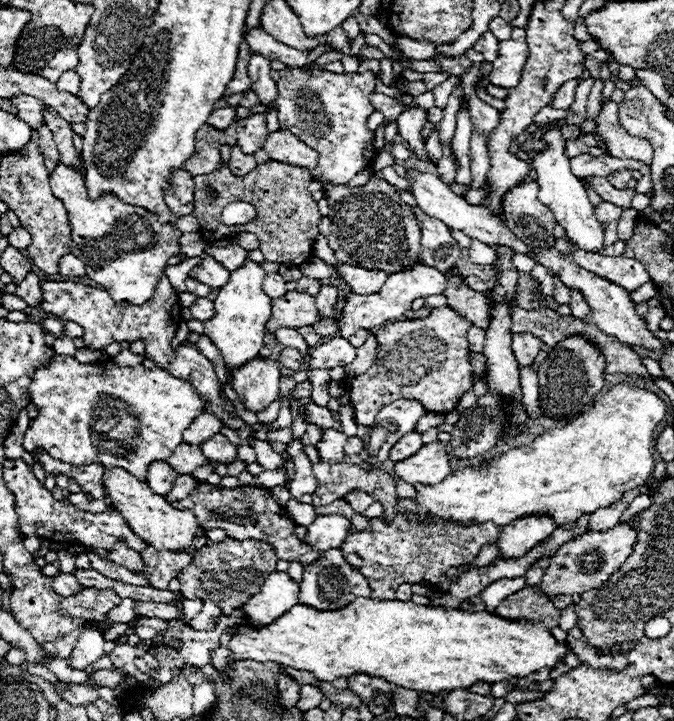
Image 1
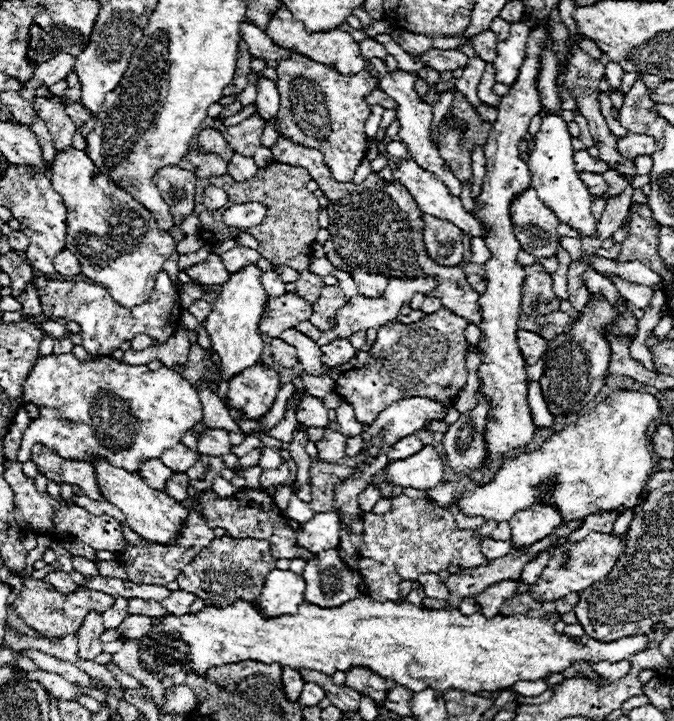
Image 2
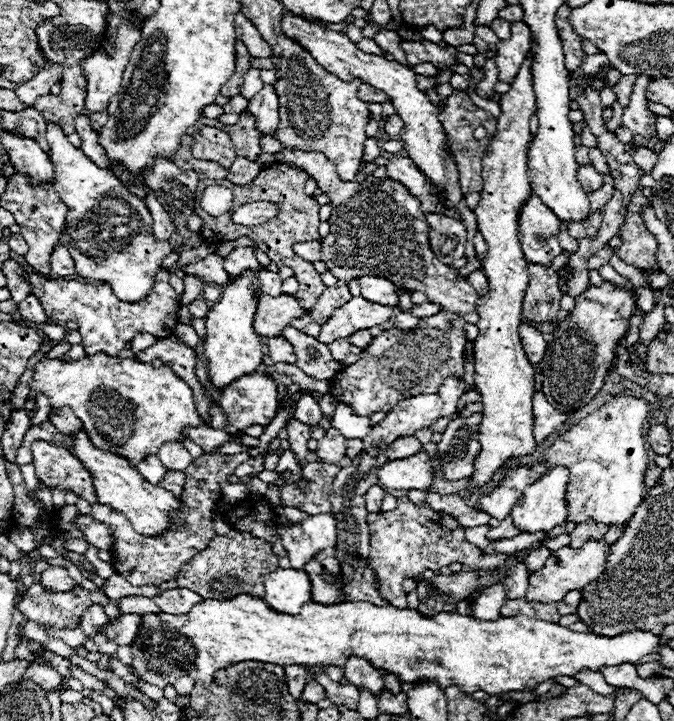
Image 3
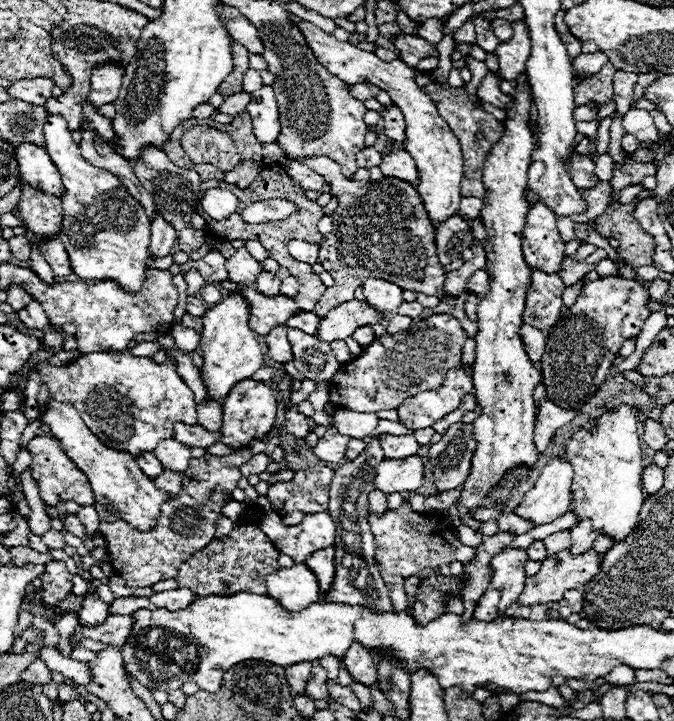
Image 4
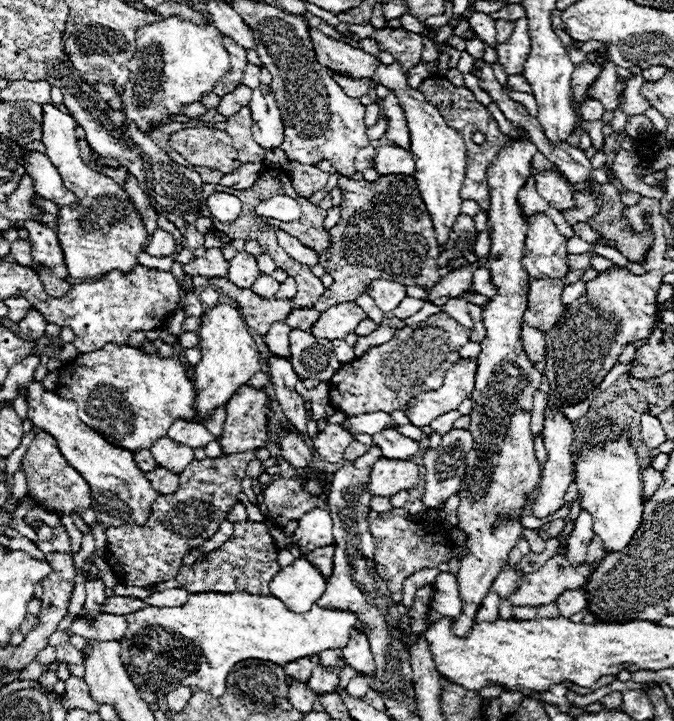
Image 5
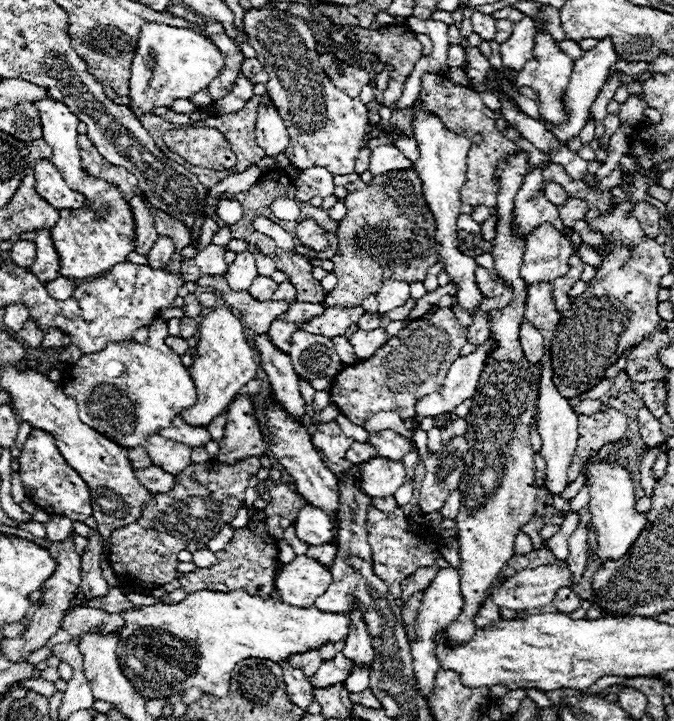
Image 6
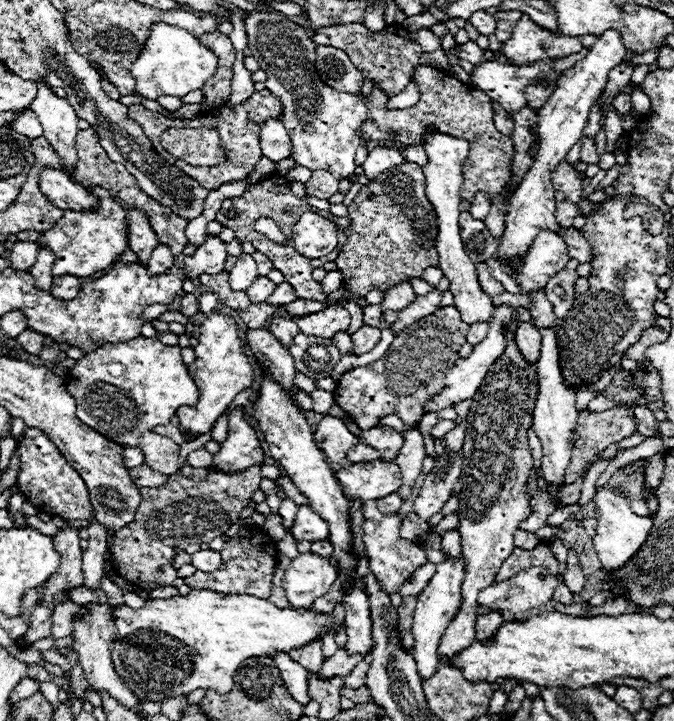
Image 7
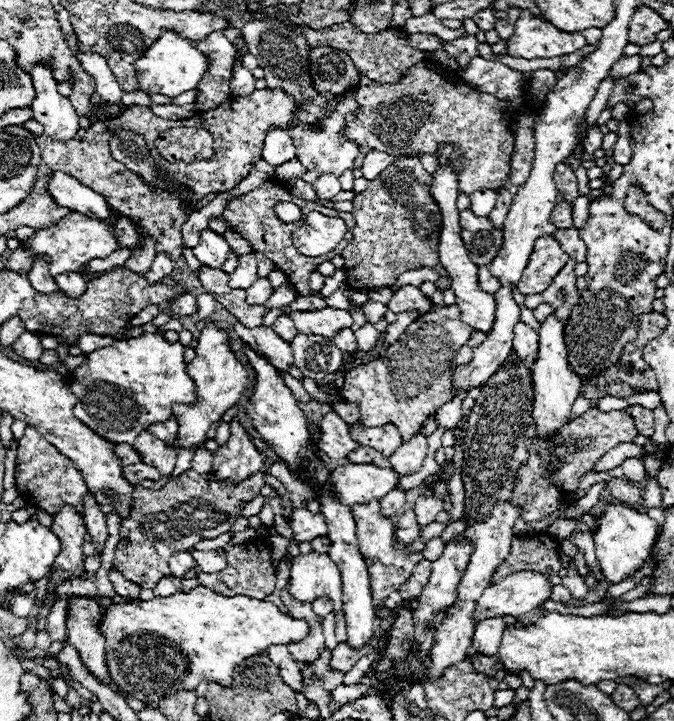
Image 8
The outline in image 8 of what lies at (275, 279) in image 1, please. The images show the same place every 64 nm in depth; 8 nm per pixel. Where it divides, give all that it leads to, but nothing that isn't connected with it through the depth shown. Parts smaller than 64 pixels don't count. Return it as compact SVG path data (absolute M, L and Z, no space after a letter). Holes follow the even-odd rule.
M260 278L250 288L246 288L246 302L250 306L262 306L272 296L272 292L274 290L272 290L268 278Z

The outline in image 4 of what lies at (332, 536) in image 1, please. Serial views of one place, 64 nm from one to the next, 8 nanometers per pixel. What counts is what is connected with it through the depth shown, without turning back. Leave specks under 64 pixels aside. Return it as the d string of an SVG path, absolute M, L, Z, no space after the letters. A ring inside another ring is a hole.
M266 512L258 522L262 532L274 540L274 546L292 556L294 562L304 562L316 550L334 546L334 520L328 512L306 514L298 526L286 526L276 512Z

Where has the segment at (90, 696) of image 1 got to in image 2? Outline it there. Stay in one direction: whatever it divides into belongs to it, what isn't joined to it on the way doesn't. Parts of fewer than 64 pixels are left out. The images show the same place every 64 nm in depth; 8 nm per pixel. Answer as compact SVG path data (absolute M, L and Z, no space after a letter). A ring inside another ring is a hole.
M36 670L36 672L28 672L28 680L34 680L38 684L42 684L42 688L46 688L46 692L50 692L52 696L58 698L66 698L66 700L74 700L74 696L78 696L78 688L64 680L60 674L56 672L46 672L46 670Z

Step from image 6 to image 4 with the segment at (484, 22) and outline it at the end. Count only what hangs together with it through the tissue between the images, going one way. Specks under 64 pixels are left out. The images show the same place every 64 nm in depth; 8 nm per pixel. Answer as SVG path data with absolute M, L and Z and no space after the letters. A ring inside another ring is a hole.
M474 16L474 28L476 28L476 44L484 48L486 52L494 52L498 46L498 38L494 36L492 22L488 22L484 16Z

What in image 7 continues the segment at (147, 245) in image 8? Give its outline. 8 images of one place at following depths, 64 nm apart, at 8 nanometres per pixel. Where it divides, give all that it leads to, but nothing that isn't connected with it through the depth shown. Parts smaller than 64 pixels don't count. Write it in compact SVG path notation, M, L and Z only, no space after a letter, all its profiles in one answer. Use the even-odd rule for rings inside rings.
M130 210L128 214L128 242L130 242L130 250L138 256L136 264L146 266L154 248L158 246L158 238L152 232L144 212L140 210Z

